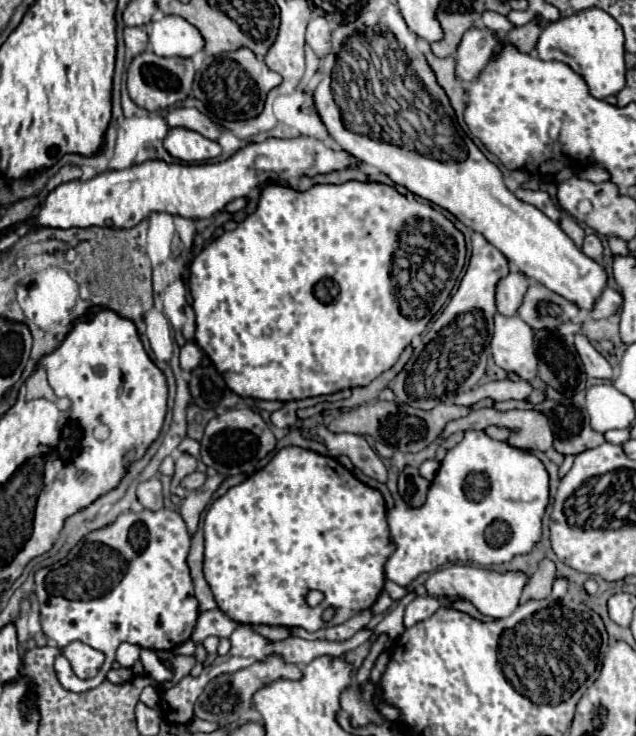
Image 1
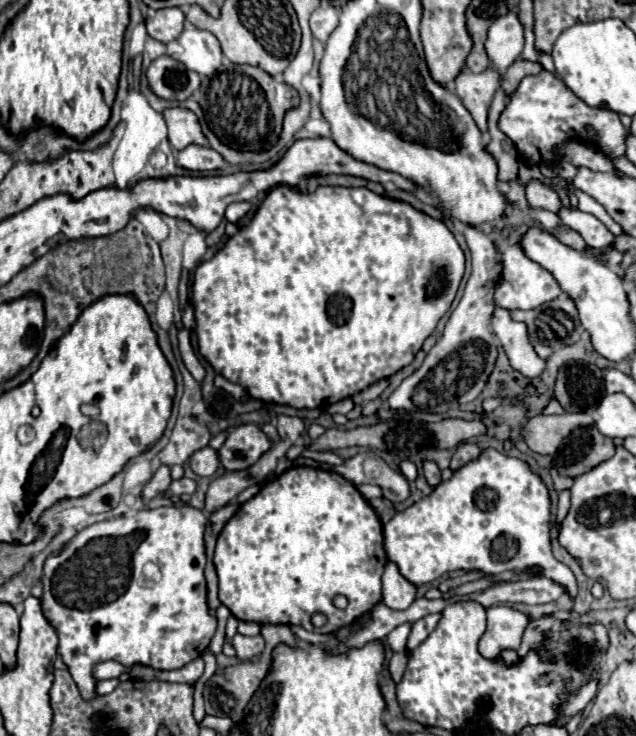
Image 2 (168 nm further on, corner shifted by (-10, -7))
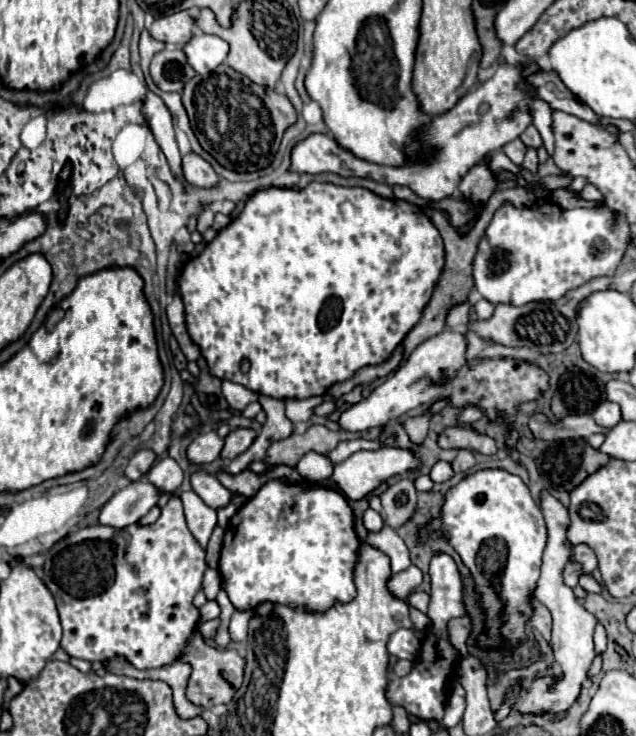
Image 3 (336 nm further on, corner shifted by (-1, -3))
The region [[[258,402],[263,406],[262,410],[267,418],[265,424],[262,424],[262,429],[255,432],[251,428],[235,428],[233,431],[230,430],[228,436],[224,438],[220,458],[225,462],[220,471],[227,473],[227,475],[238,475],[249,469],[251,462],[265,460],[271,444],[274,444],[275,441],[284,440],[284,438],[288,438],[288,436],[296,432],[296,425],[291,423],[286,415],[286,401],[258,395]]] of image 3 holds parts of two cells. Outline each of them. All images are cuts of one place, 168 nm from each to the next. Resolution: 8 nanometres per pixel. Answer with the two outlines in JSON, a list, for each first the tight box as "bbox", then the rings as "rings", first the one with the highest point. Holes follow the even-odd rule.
[{"bbox":[220,395,296,475],"rings":[[[258,395],[258,402],[263,406],[262,410],[267,420],[265,424],[262,424],[262,429],[257,432],[253,444],[247,448],[246,452],[243,452],[243,455],[224,462],[220,471],[227,475],[238,475],[249,469],[251,462],[265,460],[271,444],[284,440],[296,432],[296,425],[291,423],[286,415],[286,401]]]},{"bbox":[220,428,257,461],"rings":[[[235,428],[230,430],[228,436],[224,438],[224,446],[220,452],[220,458],[224,461],[231,461],[237,456],[243,455],[247,448],[253,444],[257,432],[251,428]]]}]

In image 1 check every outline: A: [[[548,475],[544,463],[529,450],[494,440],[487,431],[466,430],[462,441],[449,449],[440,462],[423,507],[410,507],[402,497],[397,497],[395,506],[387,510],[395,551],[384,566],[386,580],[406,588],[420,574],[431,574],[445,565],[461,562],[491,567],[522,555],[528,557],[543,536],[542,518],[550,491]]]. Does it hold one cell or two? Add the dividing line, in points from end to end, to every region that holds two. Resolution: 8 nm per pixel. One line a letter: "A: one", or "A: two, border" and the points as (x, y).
A: one

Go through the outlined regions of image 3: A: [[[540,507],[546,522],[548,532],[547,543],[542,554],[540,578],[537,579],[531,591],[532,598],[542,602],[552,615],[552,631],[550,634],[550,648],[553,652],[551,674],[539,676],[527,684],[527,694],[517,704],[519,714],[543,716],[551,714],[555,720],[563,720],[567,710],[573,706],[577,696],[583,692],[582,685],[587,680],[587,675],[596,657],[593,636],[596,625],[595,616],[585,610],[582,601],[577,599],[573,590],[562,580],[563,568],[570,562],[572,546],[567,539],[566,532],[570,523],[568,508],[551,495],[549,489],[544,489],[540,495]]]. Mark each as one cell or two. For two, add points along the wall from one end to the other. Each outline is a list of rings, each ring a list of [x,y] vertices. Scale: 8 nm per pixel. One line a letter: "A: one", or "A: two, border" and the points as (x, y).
A: one

